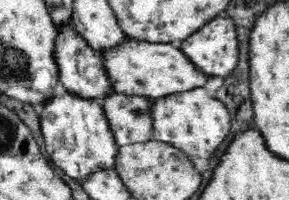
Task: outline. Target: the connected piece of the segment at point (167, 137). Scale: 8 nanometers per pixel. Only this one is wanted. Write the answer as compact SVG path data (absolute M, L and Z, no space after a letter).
M202 87L148 98L148 102L152 140L186 151L192 159L212 157L214 151L230 133L231 118L226 106L218 98L210 97L208 90Z

